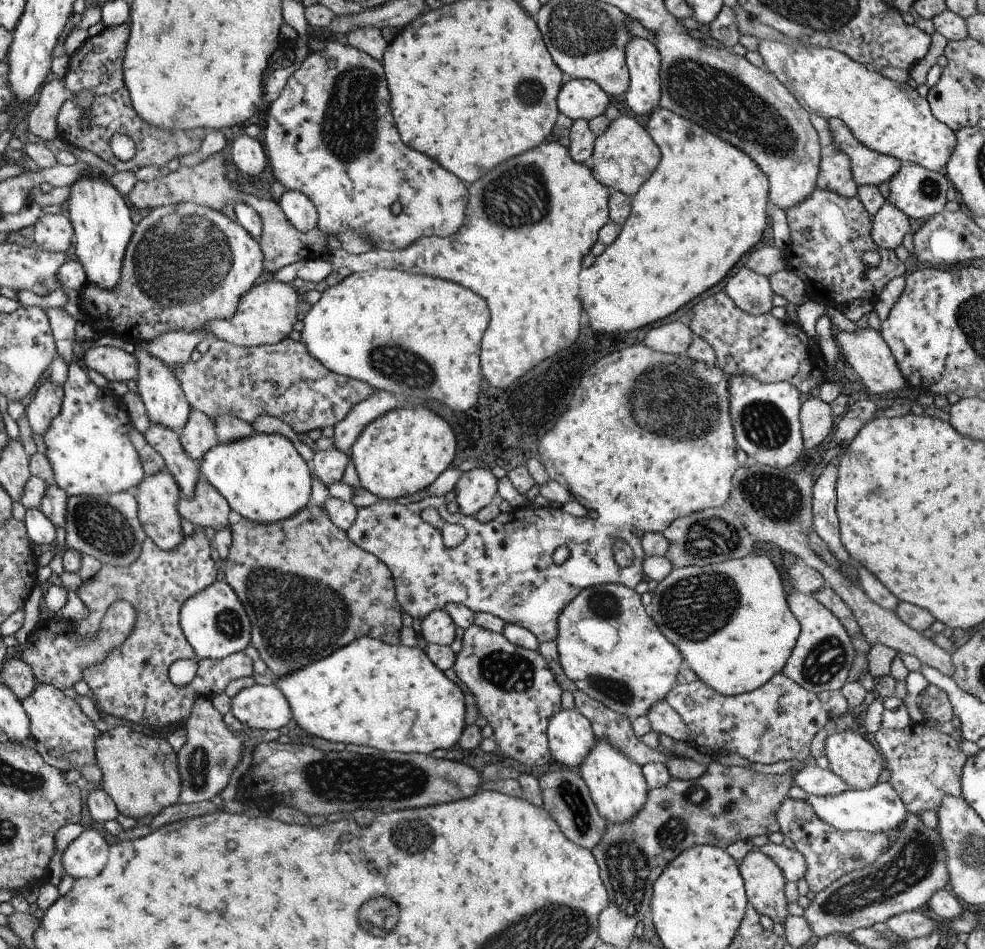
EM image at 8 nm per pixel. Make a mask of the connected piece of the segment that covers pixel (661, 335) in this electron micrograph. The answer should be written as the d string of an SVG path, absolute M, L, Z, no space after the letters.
M676 320L676 322L666 322L660 326L654 326L646 334L644 344L656 352L685 355L694 337L695 335L688 325Z

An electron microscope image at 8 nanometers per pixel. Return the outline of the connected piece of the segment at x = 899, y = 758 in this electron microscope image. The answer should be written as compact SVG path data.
M913 722L902 729L879 729L871 741L884 759L883 768L891 771L888 783L900 796L907 812L921 816L925 810L937 811L944 796L963 798L960 776L967 757L953 735L942 734L922 722Z

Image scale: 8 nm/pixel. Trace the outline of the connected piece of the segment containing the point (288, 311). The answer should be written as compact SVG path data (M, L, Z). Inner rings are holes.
M271 280L254 286L247 294L242 294L236 314L232 318L210 320L203 330L214 334L218 340L232 343L234 346L254 347L282 342L296 324L298 316L298 294L296 290L281 281Z

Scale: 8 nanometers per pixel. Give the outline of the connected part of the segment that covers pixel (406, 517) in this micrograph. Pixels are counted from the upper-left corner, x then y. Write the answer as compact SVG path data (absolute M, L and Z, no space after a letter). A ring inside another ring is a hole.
M445 496L426 497L420 502L400 504L394 500L382 499L371 506L357 508L356 520L348 528L349 538L360 549L374 554L391 571L395 582L396 599L401 610L412 619L424 620L434 610L443 610L444 606L460 604L472 613L490 613L504 623L516 624L530 630L539 643L556 641L558 638L558 618L562 610L586 588L604 584L620 584L635 590L644 578L642 560L645 553L641 540L636 533L621 530L613 525L604 525L590 517L576 518L561 508L524 506L512 512L501 512L491 522L480 522L475 515L466 516L448 511ZM425 508L436 508L440 518L448 524L457 524L466 528L464 542L454 548L443 543L441 531L421 518ZM623 540L633 550L634 560L630 566L620 567L614 558L614 543ZM560 546L567 546L570 555L561 565L555 564L553 554Z

